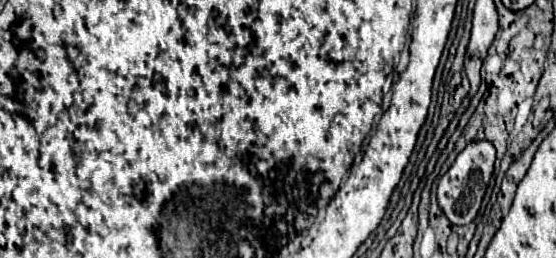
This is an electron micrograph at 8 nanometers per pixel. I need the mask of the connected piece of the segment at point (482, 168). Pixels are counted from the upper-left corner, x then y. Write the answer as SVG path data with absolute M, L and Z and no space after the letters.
M474 141L468 143L466 149L456 157L454 165L448 169L448 173L438 183L438 205L454 225L468 225L474 221L482 197L486 193L486 187L494 173L494 162L496 161L496 149L490 141Z

